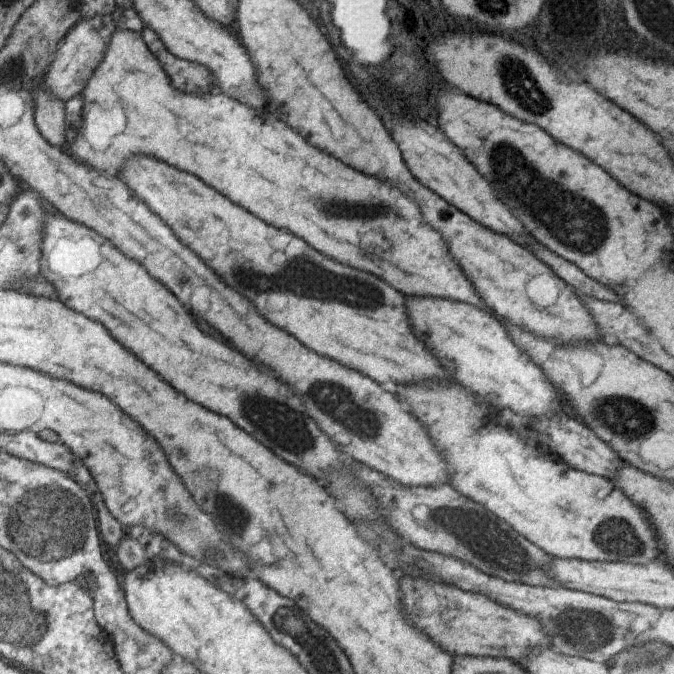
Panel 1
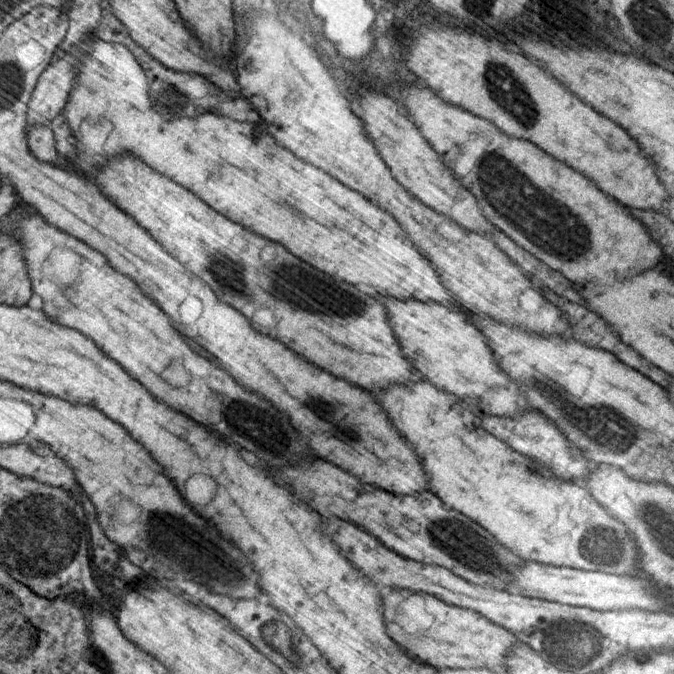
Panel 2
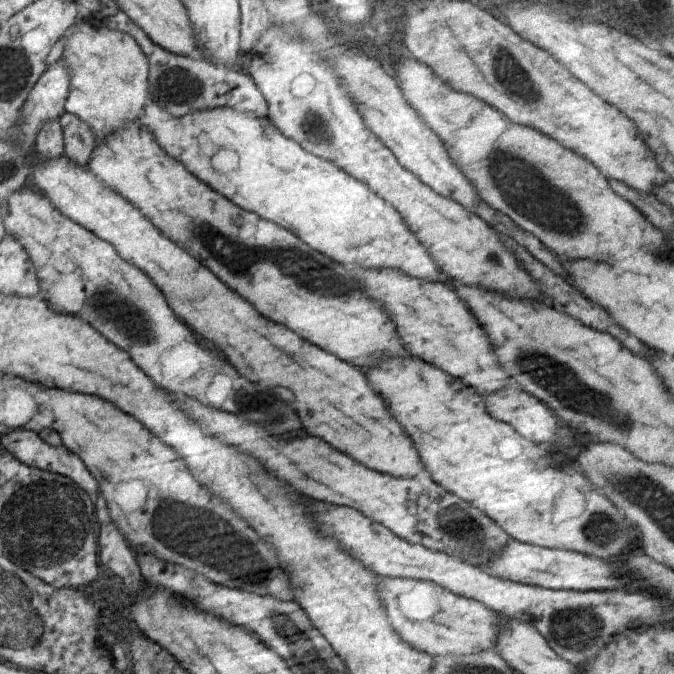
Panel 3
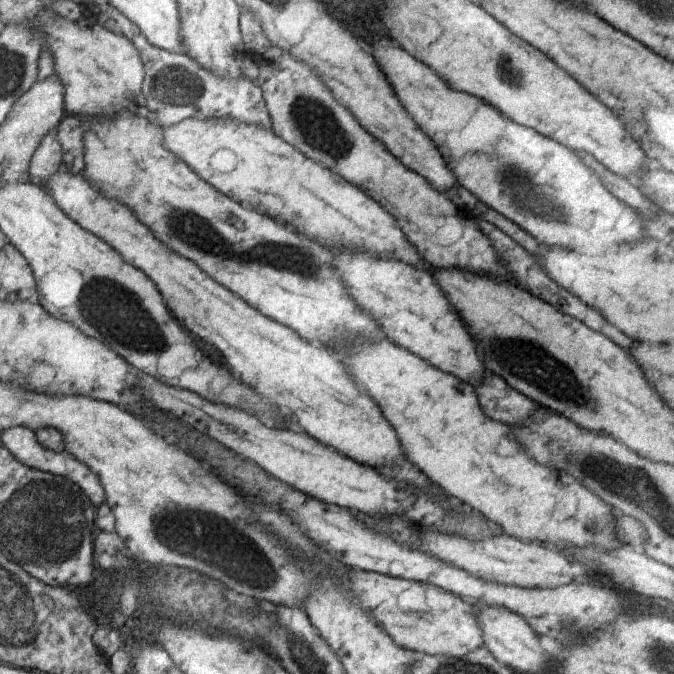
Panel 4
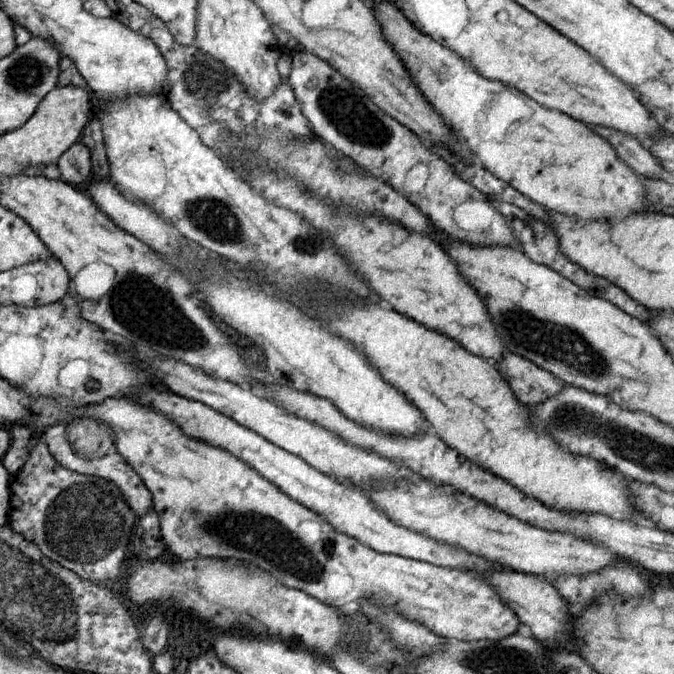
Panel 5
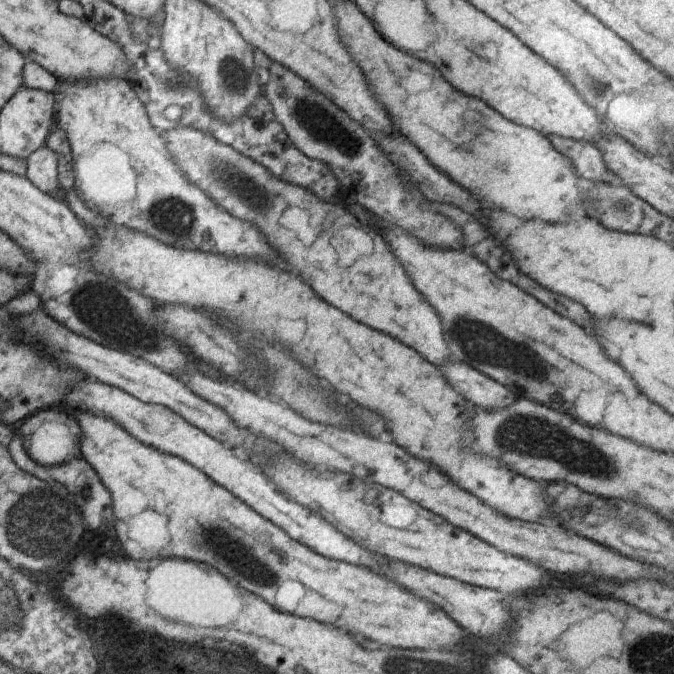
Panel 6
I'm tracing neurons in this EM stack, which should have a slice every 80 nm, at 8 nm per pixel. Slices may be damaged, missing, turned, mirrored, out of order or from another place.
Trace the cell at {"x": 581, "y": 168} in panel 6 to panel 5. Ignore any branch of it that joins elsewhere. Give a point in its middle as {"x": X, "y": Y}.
{"x": 627, "y": 148}

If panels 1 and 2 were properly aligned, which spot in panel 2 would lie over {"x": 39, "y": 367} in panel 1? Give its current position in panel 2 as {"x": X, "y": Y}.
{"x": 31, "y": 380}

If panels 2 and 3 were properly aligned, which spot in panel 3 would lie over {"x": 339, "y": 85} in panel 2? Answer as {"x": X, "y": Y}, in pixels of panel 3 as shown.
{"x": 347, "y": 72}

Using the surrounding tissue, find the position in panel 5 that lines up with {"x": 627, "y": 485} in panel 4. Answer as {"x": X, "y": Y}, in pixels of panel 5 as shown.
{"x": 668, "y": 466}

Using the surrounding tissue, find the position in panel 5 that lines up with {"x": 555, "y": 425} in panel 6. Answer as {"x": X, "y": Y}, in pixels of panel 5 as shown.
{"x": 594, "y": 408}

